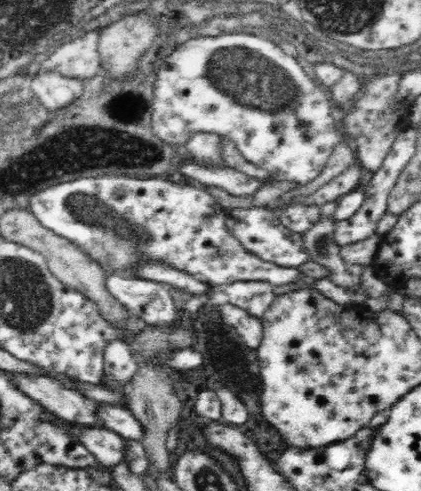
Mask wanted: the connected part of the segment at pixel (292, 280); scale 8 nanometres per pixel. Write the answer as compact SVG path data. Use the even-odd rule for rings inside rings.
M128 176L80 178L80 180L68 180L52 188L46 188L42 192L36 192L29 200L28 209L42 226L80 246L80 249L84 248L84 252L90 252L87 258L106 264L112 270L130 270L134 264L138 264L138 258L144 258L150 262L160 262L165 266L197 275L213 285L223 286L244 280L266 281L278 291L303 286L304 273L300 273L298 269L284 268L282 265L266 262L261 257L248 252L226 229L224 208L205 188L195 183L190 186L176 186L172 182L158 180L158 178L138 180Z

